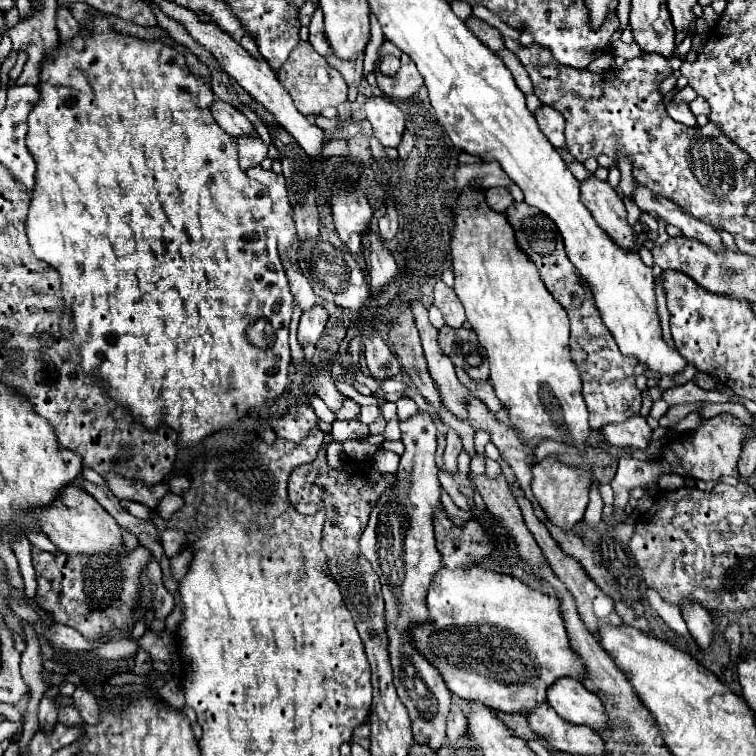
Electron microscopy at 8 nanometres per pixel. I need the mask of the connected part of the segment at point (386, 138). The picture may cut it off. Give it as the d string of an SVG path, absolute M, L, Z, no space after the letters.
M371 97L365 103L365 113L373 125L373 135L381 141L381 145L397 147L401 143L405 115L393 101L385 97Z

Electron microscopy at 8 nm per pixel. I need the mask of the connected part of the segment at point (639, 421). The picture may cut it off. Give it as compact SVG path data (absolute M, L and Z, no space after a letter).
M635 415L635 417L627 419L625 423L603 427L601 433L603 433L603 437L609 445L647 449L649 441L651 441L651 435L653 435L653 429L647 425L645 417Z

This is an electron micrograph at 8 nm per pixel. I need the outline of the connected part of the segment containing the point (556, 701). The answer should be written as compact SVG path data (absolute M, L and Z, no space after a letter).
M559 679L549 687L547 703L555 709L555 713L573 725L587 725L597 733L603 733L609 725L601 699L587 691L581 681L575 679Z

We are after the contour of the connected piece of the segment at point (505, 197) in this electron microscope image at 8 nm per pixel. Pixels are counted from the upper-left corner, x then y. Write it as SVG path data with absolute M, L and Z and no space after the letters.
M493 187L485 191L485 199L489 207L493 207L495 211L507 211L507 207L513 203L513 197L507 187Z

